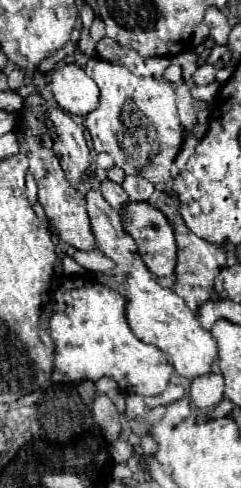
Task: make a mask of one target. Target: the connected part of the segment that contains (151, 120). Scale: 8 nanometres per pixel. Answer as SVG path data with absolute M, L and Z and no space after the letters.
M100 57L88 59L86 73L100 89L98 107L84 117L94 149L108 153L126 175L142 175L154 185L168 183L170 165L184 141L172 83L156 77L136 77L126 67Z

